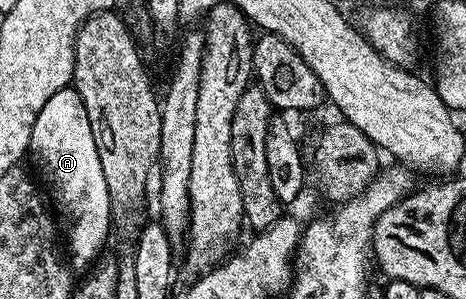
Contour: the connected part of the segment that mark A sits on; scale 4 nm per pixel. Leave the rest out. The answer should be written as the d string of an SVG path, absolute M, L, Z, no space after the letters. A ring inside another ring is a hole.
M74 88L59 90L46 100L42 107L42 112L38 112L38 120L34 120L34 132L30 136L28 145L30 162L36 165L35 173L40 173L39 181L48 185L47 197L52 197L51 205L56 205L55 213L64 217L62 222L62 234L68 237L66 250L76 257L76 262L84 266L87 262L92 262L100 254L100 249L104 246L104 241L108 238L108 229L114 220L112 201L110 200L110 188L106 186L106 172L102 170L102 160L98 156L98 144L94 144L94 132L90 132L90 116L86 116L86 104L82 104L82 96Z

